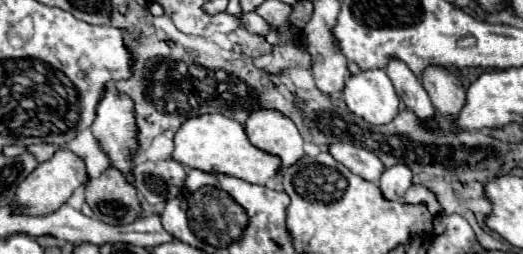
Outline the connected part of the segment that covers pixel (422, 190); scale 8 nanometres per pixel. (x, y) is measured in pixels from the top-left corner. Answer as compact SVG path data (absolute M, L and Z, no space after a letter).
M411 184L411 188L409 188L409 190L405 192L405 196L403 196L403 202L409 202L409 204L425 202L427 208L429 208L429 212L431 212L433 216L443 214L443 206L441 206L437 194L431 192L431 190L429 190L427 186L423 186L423 184Z

